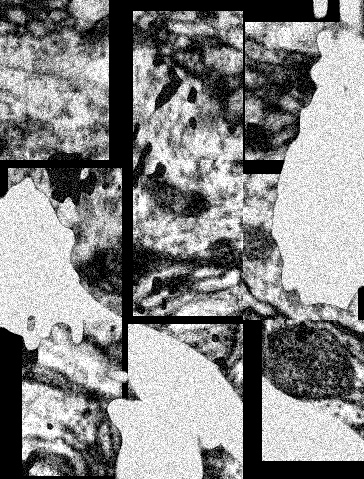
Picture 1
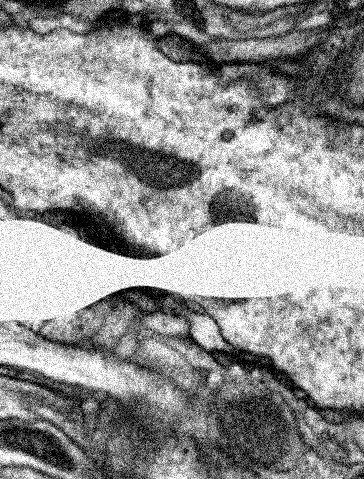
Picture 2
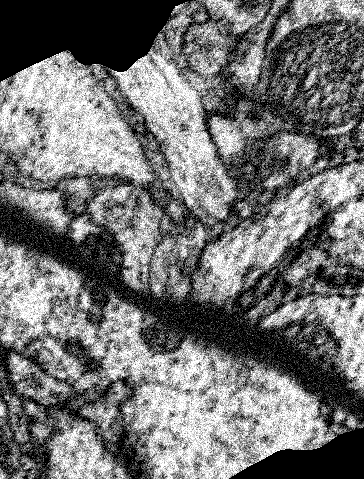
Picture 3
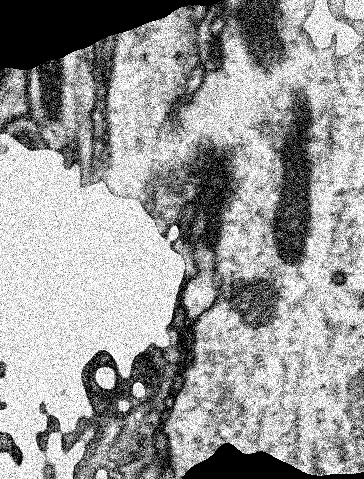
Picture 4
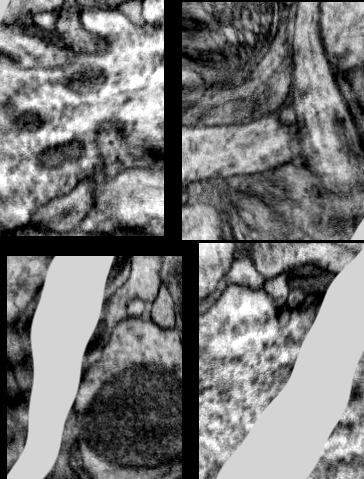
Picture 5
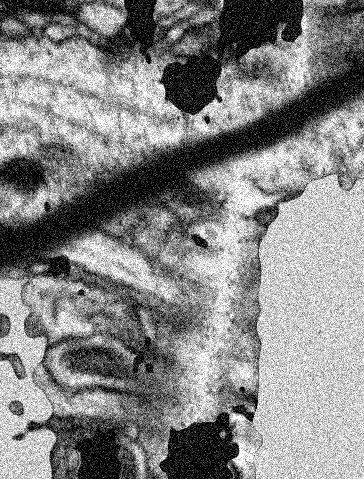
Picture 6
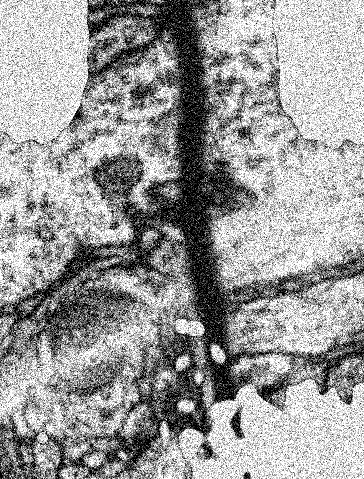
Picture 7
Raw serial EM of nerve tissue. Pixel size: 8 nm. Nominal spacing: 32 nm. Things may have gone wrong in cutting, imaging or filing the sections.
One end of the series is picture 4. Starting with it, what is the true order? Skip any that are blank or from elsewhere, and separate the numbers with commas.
4, 2, 6, 1, 7, 3, 5

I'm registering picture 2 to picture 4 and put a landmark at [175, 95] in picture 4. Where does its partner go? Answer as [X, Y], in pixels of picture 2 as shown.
[2, 206]

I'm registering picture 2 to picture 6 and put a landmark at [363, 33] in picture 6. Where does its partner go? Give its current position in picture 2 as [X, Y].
[337, 50]

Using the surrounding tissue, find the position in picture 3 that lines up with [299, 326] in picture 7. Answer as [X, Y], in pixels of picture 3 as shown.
[176, 113]

